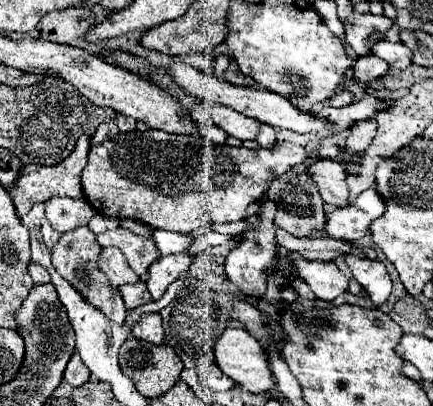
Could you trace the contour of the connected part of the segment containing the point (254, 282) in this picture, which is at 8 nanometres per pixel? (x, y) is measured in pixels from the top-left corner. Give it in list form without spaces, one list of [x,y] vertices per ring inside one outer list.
[[[265,201],[261,205],[259,217],[261,217],[261,225],[245,231],[243,243],[239,243],[229,253],[229,257],[225,261],[225,273],[227,273],[229,281],[235,287],[239,287],[241,293],[245,293],[247,297],[253,297],[253,299],[259,299],[267,291],[267,275],[277,265],[277,243],[275,243],[275,225],[273,225],[275,205],[273,205],[273,201]]]

